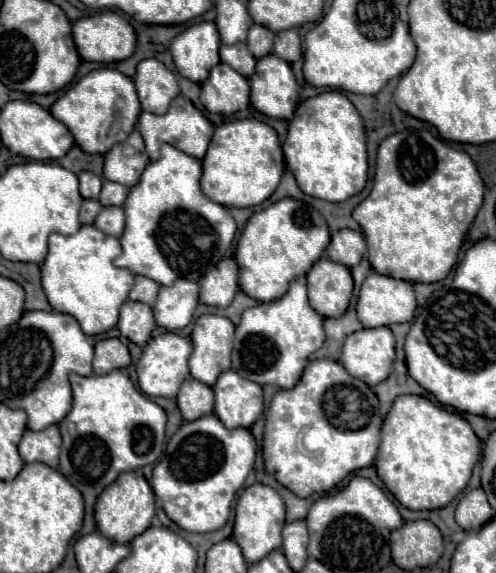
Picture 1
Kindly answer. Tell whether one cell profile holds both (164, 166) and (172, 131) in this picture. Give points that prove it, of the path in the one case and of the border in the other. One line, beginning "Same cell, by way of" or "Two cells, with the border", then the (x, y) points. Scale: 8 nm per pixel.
Two cells, with the border (150, 161), (156, 161), (160, 157), (161, 145), (164, 144), (173, 145), (173, 147), (180, 149), (183, 153), (202, 160)

